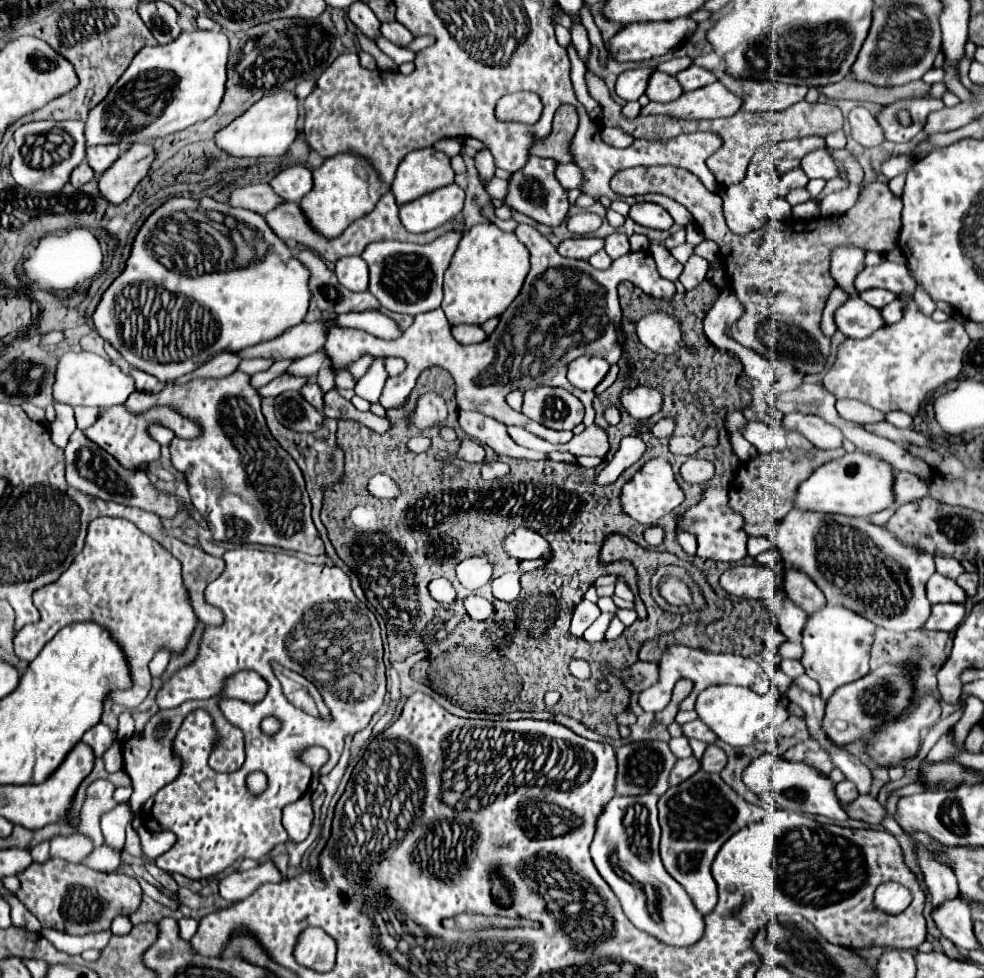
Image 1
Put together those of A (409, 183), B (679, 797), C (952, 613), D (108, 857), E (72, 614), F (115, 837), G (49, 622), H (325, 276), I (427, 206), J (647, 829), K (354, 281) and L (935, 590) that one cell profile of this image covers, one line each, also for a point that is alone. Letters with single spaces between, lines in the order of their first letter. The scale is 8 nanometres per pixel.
A
B
C
D
E G
F
H
I
J
K
L

